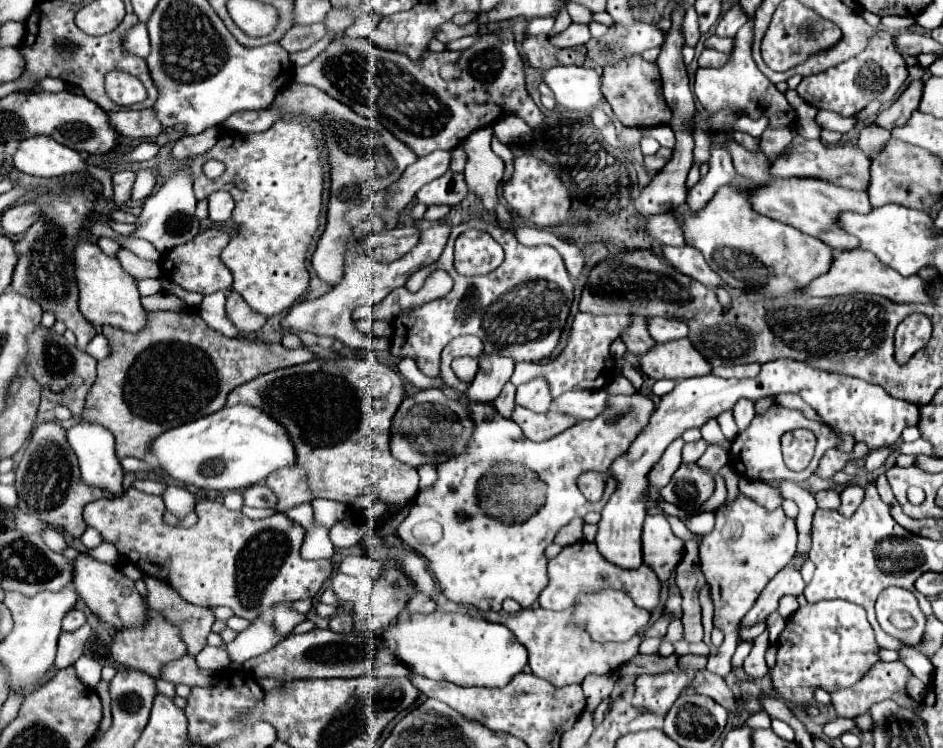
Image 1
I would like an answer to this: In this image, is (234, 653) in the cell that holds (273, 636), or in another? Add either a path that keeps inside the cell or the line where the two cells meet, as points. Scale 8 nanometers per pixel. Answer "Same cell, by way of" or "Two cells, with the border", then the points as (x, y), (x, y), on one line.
Same cell, by way of (253, 641)

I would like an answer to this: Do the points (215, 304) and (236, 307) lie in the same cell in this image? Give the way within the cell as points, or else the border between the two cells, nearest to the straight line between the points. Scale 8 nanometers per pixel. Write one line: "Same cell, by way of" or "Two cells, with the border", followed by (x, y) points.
Two cells, with the border (231, 289), (229, 295), (227, 295), (226, 312), (231, 323), (240, 331), (241, 336)

